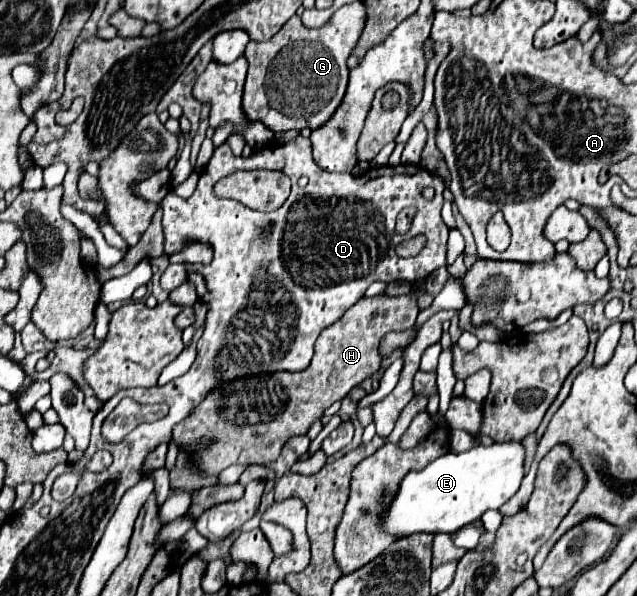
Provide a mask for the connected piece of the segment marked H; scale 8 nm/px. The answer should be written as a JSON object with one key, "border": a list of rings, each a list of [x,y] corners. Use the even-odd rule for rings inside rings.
{"border":[[[413,294],[397,296],[397,298],[389,298],[389,296],[361,298],[357,304],[353,304],[339,318],[337,324],[325,328],[325,332],[319,336],[319,340],[315,344],[315,356],[313,356],[307,370],[249,374],[249,376],[231,380],[229,384],[209,390],[207,396],[189,412],[189,416],[173,428],[173,440],[177,442],[177,446],[183,444],[185,448],[189,448],[189,452],[197,452],[197,460],[201,460],[201,464],[205,464],[205,468],[209,468],[209,472],[223,472],[227,466],[237,464],[237,462],[239,464],[251,462],[251,464],[269,466],[273,460],[279,458],[281,448],[285,446],[285,442],[289,438],[307,434],[309,426],[321,418],[323,410],[327,410],[333,402],[343,400],[353,386],[361,384],[365,378],[379,372],[381,356],[379,356],[377,348],[379,348],[381,338],[387,332],[411,328],[417,320],[417,314],[419,314],[419,306],[417,306],[417,298]],[[177,432],[193,432],[193,434],[199,434],[199,438],[193,440],[195,446],[191,446],[191,442],[179,440]]]}

